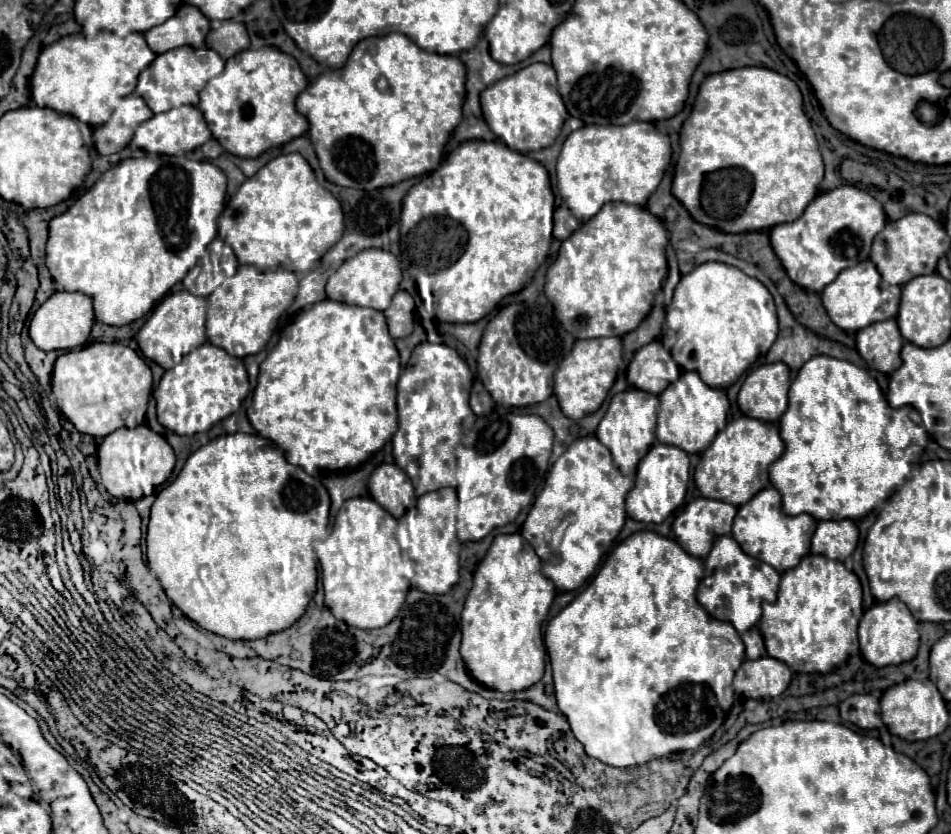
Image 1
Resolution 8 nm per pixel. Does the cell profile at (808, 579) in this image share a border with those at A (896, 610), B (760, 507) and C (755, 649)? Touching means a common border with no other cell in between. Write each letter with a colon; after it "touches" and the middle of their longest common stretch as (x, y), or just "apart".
A: touches (857, 632)
B: touches (795, 565)
C: touches (763, 639)

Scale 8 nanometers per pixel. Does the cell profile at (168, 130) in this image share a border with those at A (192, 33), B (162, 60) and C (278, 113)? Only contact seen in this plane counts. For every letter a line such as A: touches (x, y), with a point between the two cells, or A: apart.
A: apart
B: touches (177, 107)
C: touches (205, 120)

